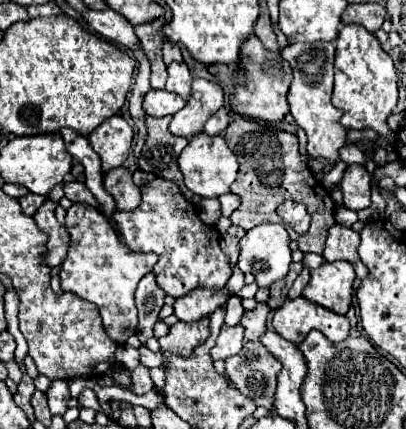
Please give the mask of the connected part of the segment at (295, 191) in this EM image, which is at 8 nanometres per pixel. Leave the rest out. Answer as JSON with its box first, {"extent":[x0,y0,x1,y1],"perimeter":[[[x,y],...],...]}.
{"extent":[223,119,335,253],"perimeter":[[[249,119],[231,121],[223,137],[239,159],[239,175],[231,185],[231,191],[241,197],[241,205],[231,215],[233,225],[239,225],[245,231],[249,231],[251,227],[261,225],[261,223],[277,223],[277,213],[275,213],[277,205],[281,205],[287,199],[299,201],[307,207],[311,215],[311,227],[307,235],[301,235],[301,237],[293,235],[291,229],[289,233],[299,243],[299,249],[303,253],[307,251],[323,253],[327,229],[335,225],[335,219],[333,219],[335,203],[331,205],[329,191],[319,181],[315,181],[311,169],[301,161],[299,151],[297,151],[297,137],[287,131],[277,129],[271,123],[249,121]]]}

